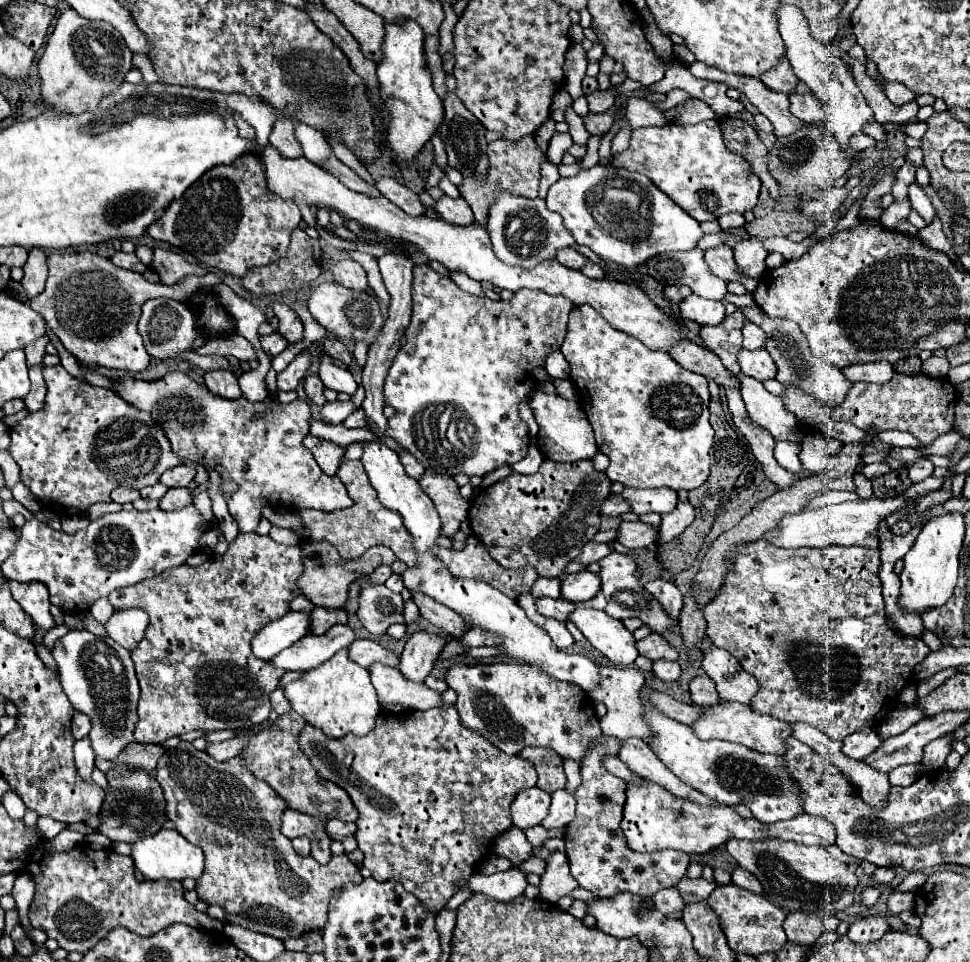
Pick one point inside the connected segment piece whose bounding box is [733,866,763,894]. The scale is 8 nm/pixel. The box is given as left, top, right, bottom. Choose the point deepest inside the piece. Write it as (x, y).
(741, 877)

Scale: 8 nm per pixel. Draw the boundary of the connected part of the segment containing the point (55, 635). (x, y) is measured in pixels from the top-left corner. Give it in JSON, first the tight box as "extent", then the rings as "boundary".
{"extent":[43,624,70,650],"boundary":[[[66,624],[55,627],[44,635],[43,643],[47,646],[47,648],[49,648],[49,650],[52,650],[55,642],[69,631],[70,629],[66,626]]]}

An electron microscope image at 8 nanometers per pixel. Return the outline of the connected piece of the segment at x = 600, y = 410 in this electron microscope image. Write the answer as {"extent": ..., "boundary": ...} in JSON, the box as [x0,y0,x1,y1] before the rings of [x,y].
{"extent":[561,306,713,490],"boundary":[[[575,306],[571,310],[561,352],[571,366],[571,380],[579,390],[579,404],[595,430],[599,452],[611,460],[605,472],[611,480],[631,488],[667,486],[673,490],[693,490],[707,480],[713,428],[709,424],[709,388],[705,376],[679,366],[667,352],[649,350],[635,336],[615,330],[591,306]]]}

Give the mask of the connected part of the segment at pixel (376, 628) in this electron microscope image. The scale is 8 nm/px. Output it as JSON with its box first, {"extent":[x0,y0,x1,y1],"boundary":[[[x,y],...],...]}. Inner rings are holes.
{"extent":[357,584,405,634],"boundary":[[[363,584],[357,616],[371,634],[385,634],[391,624],[405,624],[403,598],[387,586]]]}

